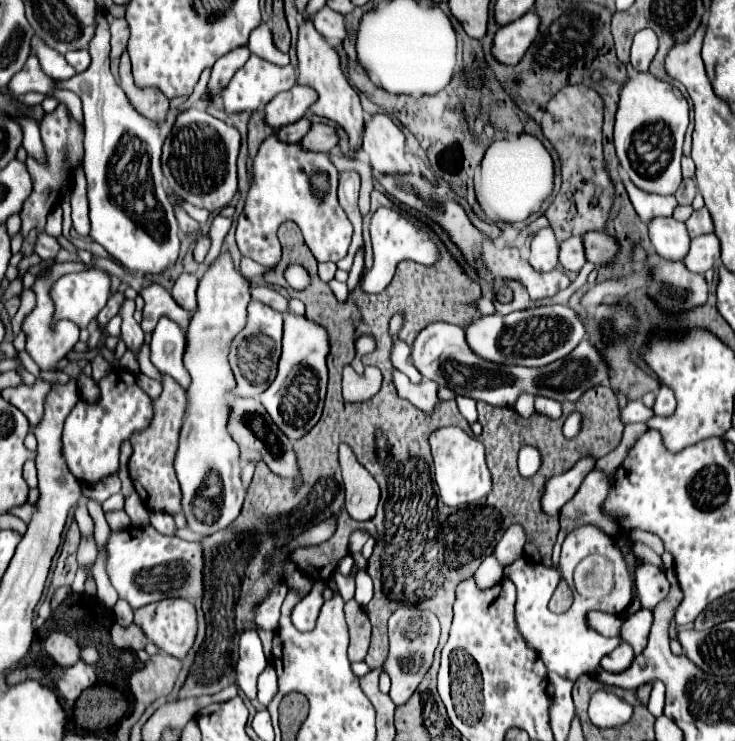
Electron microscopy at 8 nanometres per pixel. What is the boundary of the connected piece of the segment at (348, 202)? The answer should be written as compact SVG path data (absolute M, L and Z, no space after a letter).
M340 171L338 201L340 201L340 207L344 209L346 217L354 225L354 237L352 237L352 245L348 249L348 255L338 261L338 269L344 269L344 271L352 269L354 255L358 253L358 249L364 247L364 241L362 241L362 215L358 211L358 189L360 189L360 175L356 171Z

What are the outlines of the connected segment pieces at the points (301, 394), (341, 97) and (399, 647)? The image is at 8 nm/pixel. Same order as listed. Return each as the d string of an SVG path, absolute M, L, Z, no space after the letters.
M286 313L278 375L274 383L260 395L260 401L270 413L272 421L292 441L304 437L304 433L308 433L322 415L326 383L328 383L326 355L328 355L328 333L320 325L308 321L306 317Z
M302 21L300 23L300 35L298 35L298 85L308 85L318 93L318 101L312 103L310 111L318 117L324 117L328 121L338 123L346 135L348 135L348 145L352 151L356 151L362 143L362 133L364 133L364 109L360 105L360 97L356 89L348 83L346 73L340 67L340 57L338 53L324 41L320 33L316 33L312 21Z
M404 605L404 607L398 607L394 615L390 617L390 653L380 671L386 671L390 675L390 681L392 681L390 699L396 705L404 705L410 699L410 695L416 691L420 681L424 679L426 671L432 665L438 637L440 637L438 617L428 609Z

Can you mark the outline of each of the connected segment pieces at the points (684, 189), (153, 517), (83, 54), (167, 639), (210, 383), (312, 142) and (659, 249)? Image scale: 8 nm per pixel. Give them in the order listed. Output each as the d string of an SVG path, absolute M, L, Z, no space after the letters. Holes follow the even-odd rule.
M684 179L682 185L680 185L680 189L676 191L678 203L680 205L690 205L692 199L694 199L694 195L696 195L696 183L692 179Z
M148 511L148 517L150 517L150 525L164 533L164 535L172 535L176 531L176 525L174 525L174 519L170 515L164 515L164 513L156 513L156 511Z
M88 50L68 51L66 61L76 69L76 73L82 73L90 65L90 54Z
M182 597L156 601L152 605L144 605L144 607L136 609L134 623L144 631L148 641L152 641L160 651L164 651L176 659L186 657L186 653L192 647L194 637L196 637L196 609L190 601L186 601Z
M222 251L216 261L206 269L204 277L198 285L198 309L190 321L188 327L188 347L184 353L184 365L188 367L188 373L192 377L192 383L188 387L188 409L186 419L180 431L180 447L176 453L176 473L178 481L182 485L182 513L186 517L188 529L192 529L198 535L212 535L224 527L228 527L240 513L242 501L244 501L244 487L240 481L240 451L238 445L232 441L232 437L226 431L228 423L228 393L236 385L234 375L228 365L228 345L234 339L234 335L244 327L246 323L246 305L250 303L250 281L242 277L242 273L234 267L232 257L228 251ZM210 475L216 475L214 481L210 481Z
M314 123L312 129L308 131L308 135L304 135L304 139L300 139L300 147L304 147L304 151L328 153L336 145L338 145L336 131L324 123Z
M654 217L648 223L648 233L656 253L670 261L682 261L690 247L686 225L674 217Z

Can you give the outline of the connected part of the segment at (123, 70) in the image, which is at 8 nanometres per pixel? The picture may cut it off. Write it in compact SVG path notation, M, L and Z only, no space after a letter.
M128 53L120 57L120 87L124 89L130 103L136 107L138 113L142 113L148 119L162 121L168 113L168 97L162 91L156 89L140 89L136 87L130 71L130 59Z

